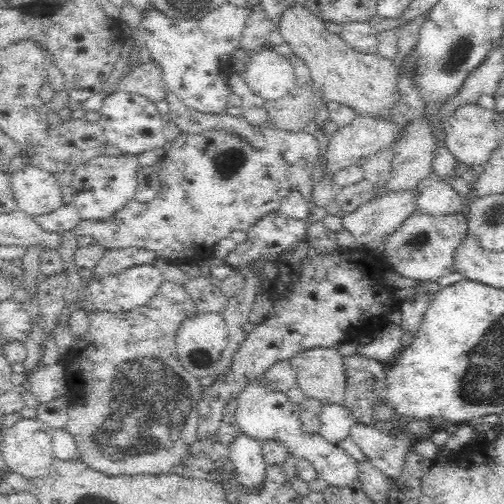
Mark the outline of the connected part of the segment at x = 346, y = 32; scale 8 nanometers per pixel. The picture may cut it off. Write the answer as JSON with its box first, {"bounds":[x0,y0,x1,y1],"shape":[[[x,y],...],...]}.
{"bounds":[336,21,380,54],"shape":[[[351,21],[336,27],[336,33],[354,50],[366,54],[377,53],[380,32],[371,22]]]}

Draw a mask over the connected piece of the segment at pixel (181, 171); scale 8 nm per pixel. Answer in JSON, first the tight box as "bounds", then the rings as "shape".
{"bounds":[70,127,308,259],"shape":[[[266,127],[266,128],[258,128],[259,134],[263,135],[265,140],[265,149],[258,150],[254,149],[252,146],[248,145],[242,138],[238,138],[238,136],[229,136],[225,132],[216,132],[216,130],[211,130],[209,132],[204,132],[203,134],[184,134],[181,133],[176,140],[170,146],[170,149],[163,153],[163,158],[159,163],[159,168],[157,173],[159,174],[160,181],[160,190],[159,193],[147,203],[141,203],[140,201],[132,200],[127,202],[120,208],[120,210],[114,211],[114,214],[110,214],[110,218],[106,218],[106,220],[80,220],[76,226],[72,226],[70,228],[70,233],[74,233],[76,236],[89,236],[94,240],[96,244],[103,246],[108,251],[109,250],[118,250],[122,248],[128,247],[136,247],[142,249],[152,250],[156,253],[158,259],[162,259],[162,251],[163,251],[163,240],[162,240],[162,232],[166,232],[166,246],[172,242],[172,232],[176,234],[178,232],[178,238],[180,238],[180,242],[188,242],[190,240],[190,246],[194,246],[194,248],[190,248],[190,250],[194,250],[192,254],[196,256],[196,252],[202,248],[204,250],[205,257],[213,257],[213,247],[216,242],[220,242],[222,238],[226,238],[232,230],[241,230],[246,233],[253,227],[264,215],[270,214],[270,212],[274,212],[274,210],[278,209],[278,204],[280,204],[280,200],[290,192],[291,184],[290,184],[290,166],[294,164],[294,162],[298,162],[298,158],[304,154],[304,150],[306,150],[306,146],[308,144],[304,144],[304,140],[300,140],[298,138],[299,133],[287,133],[286,131],[277,130],[276,128]]]}

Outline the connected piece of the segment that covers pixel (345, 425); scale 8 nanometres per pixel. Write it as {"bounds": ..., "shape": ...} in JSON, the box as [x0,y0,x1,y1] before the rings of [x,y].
{"bounds":[320,405,355,445],"shape":[[[323,405],[320,411],[320,435],[332,445],[350,437],[350,429],[355,421],[340,405]]]}

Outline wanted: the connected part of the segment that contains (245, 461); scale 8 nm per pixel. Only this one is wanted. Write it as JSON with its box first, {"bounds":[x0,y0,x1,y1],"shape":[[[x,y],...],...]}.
{"bounds":[229,431,266,491],"shape":[[[241,431],[230,442],[229,460],[236,472],[237,485],[248,491],[258,491],[266,477],[266,460],[259,440],[254,440]]]}

